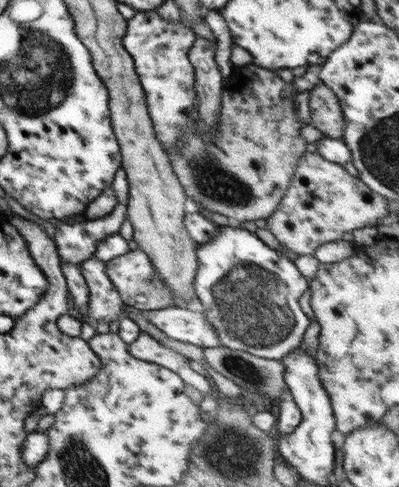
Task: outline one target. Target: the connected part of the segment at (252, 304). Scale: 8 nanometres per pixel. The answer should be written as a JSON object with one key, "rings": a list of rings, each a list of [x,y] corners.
{"rings":[[[240,225],[218,227],[216,238],[208,244],[199,244],[196,251],[198,270],[193,287],[202,303],[203,315],[216,329],[222,347],[240,350],[260,358],[282,360],[296,350],[311,323],[300,309],[298,300],[309,288],[309,281],[285,254],[268,247],[256,233]]]}

